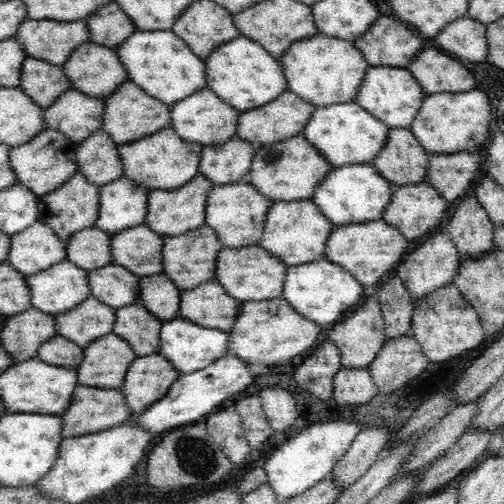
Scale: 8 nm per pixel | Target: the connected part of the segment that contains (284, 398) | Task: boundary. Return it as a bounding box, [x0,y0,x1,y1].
[259,385,298,432]

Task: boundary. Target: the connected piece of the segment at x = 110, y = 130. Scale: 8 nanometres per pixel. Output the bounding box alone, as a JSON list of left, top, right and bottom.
[101,81,172,144]

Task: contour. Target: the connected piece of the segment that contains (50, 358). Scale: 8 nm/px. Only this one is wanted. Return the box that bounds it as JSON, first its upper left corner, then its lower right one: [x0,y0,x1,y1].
[37,334,83,368]

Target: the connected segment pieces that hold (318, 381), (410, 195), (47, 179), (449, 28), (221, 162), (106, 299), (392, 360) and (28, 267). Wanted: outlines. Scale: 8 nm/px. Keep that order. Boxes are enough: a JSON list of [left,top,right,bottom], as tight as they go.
[[294,340,341,402],[381,184,450,242],[7,128,78,195],[434,17,488,63],[199,136,257,185],[87,263,139,309],[368,335,428,393],[6,221,66,275]]

